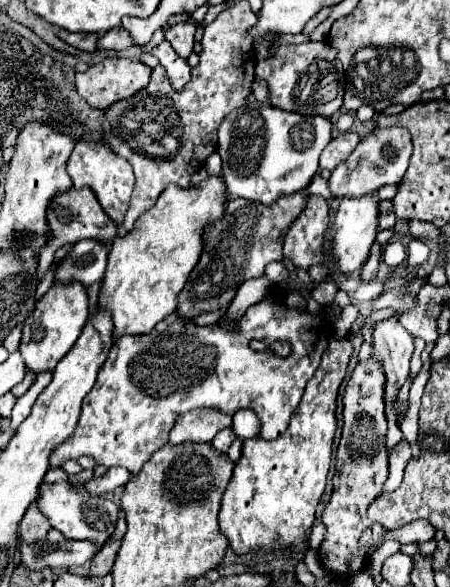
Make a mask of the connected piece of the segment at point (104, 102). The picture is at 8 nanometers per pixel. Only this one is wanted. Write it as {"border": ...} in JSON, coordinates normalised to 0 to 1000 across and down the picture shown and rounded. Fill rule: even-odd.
{"border":[[[233,101],[216,111],[202,111],[193,121],[167,128],[167,145],[176,162],[202,179],[216,182],[220,189],[238,189],[247,175],[260,175],[269,169],[287,169],[291,162],[304,162],[309,152],[327,148],[336,135],[336,114],[318,111],[313,104],[296,101]]]}

